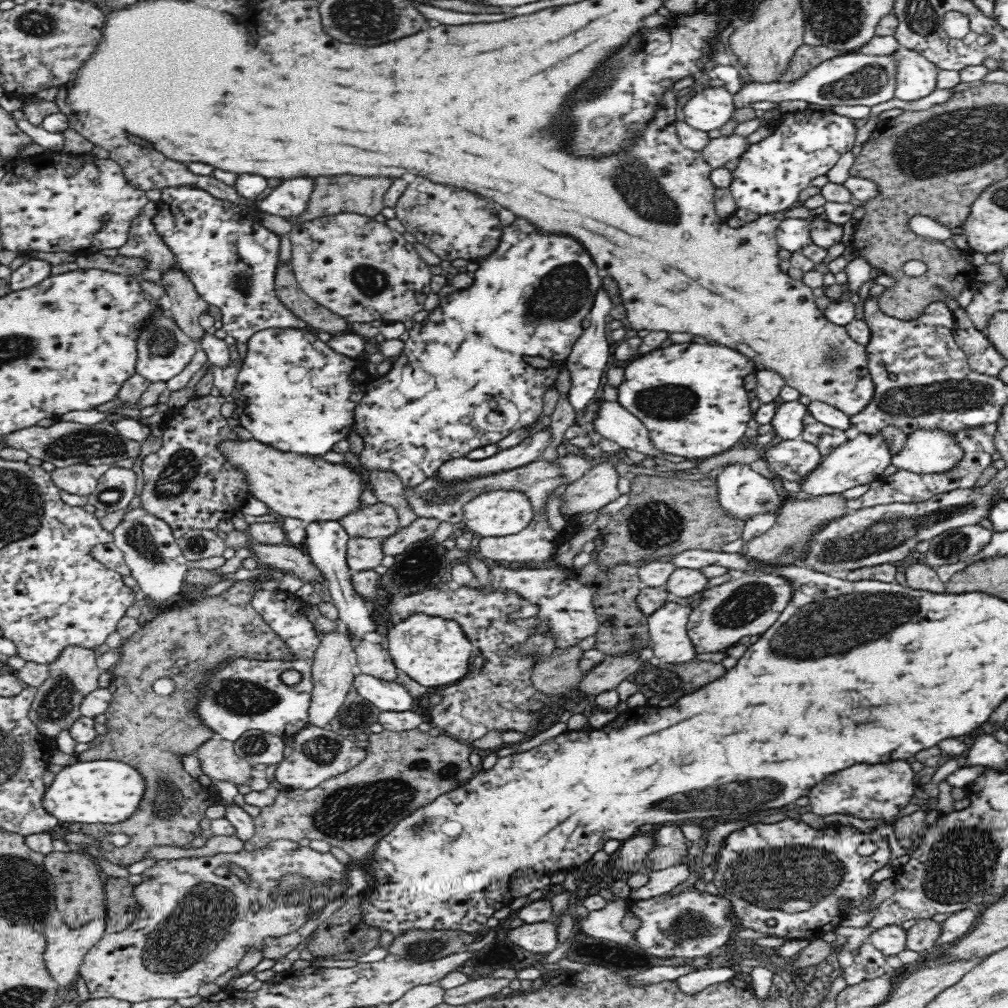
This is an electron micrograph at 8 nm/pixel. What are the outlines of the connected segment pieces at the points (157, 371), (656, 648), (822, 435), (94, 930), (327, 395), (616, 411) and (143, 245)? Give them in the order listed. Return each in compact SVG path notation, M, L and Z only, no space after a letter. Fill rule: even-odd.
M155 304L155 312L151 318L139 329L137 338L137 364L136 373L147 381L167 382L176 374L180 374L196 354L198 342L184 333L175 320Z
M674 601L666 602L647 616L648 632L650 635L650 645L653 649L653 656L660 658L661 662L682 664L696 658L696 651L690 644L687 635L687 624L689 621L690 609Z
M808 413L804 416L803 426L804 429L800 438L816 445L822 458L836 450L836 447L844 444L852 436L851 433L844 430L830 428L821 424Z
M58 910L52 914L53 926L46 926L44 934L46 934L46 940L48 940L48 946L46 946L46 954L44 954L44 960L46 960L46 968L50 970L50 974L54 976L54 980L58 983L59 988L74 988L72 982L76 974L79 972L79 966L83 963L84 957L88 954L90 948L92 948L102 936L104 936L106 928L106 917L94 918L90 921L72 927L68 925L63 919L63 916Z
M270 328L260 330L258 333L250 336L246 346L242 348L240 362L242 366L238 371L235 393L233 395L233 398L236 398L238 401L243 401L246 404L244 412L238 416L240 426L252 433L254 440L270 444L270 446L274 446L276 450L282 450L282 452L296 452L296 454L326 454L326 452L330 452L330 448L332 448L336 442L344 440L352 431L356 406L358 406L358 403L366 394L368 385L372 381L372 378L364 371L361 361L335 352L328 343L323 342L323 340L316 336L316 332L309 328Z
M600 399L598 416L593 421L594 431L616 444L620 448L631 448L648 456L664 456L664 453L652 447L646 426L635 418L626 408L620 406L618 401L606 401Z
M140 212L136 218L132 218L126 244L119 248L119 254L128 258L145 258L147 267L140 279L154 283L162 279L162 274L170 266L178 265L175 254L162 240L151 218L143 212Z

